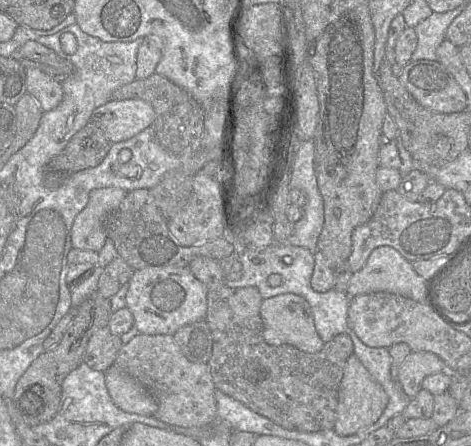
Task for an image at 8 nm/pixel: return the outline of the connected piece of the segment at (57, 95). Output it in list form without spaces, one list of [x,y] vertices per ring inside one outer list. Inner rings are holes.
[[[36,67],[25,68],[26,91],[38,102],[43,112],[55,109],[63,99],[62,85]]]

